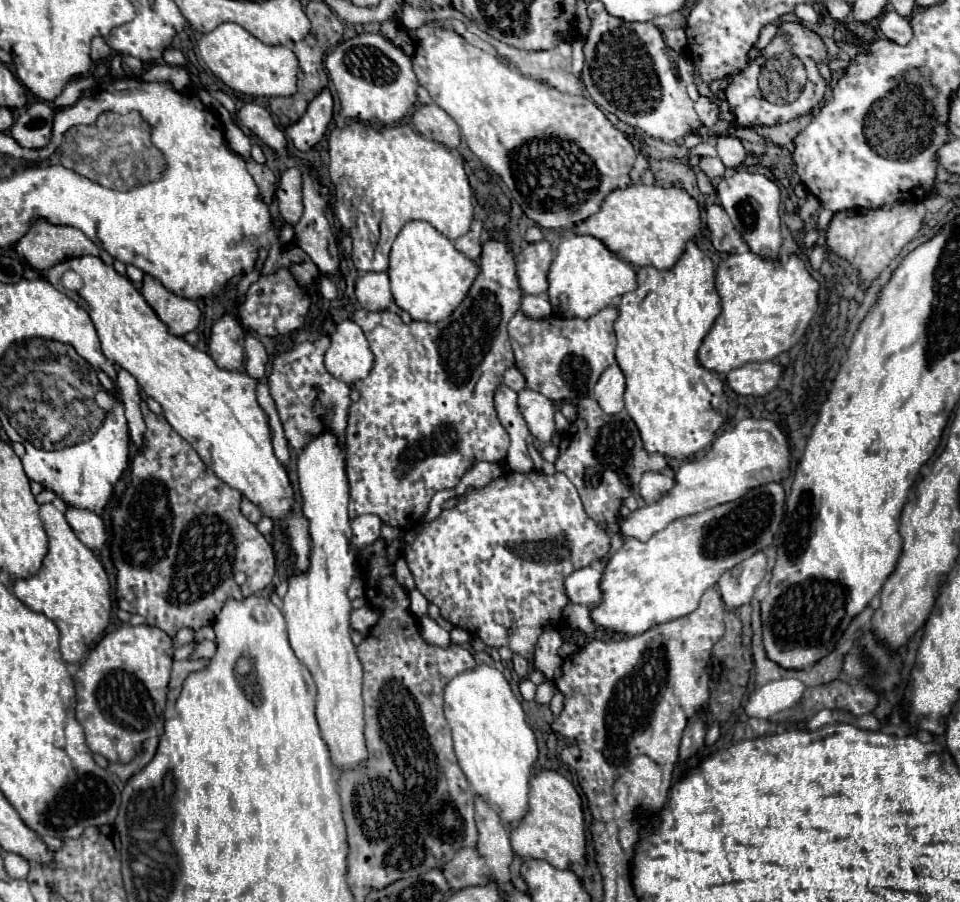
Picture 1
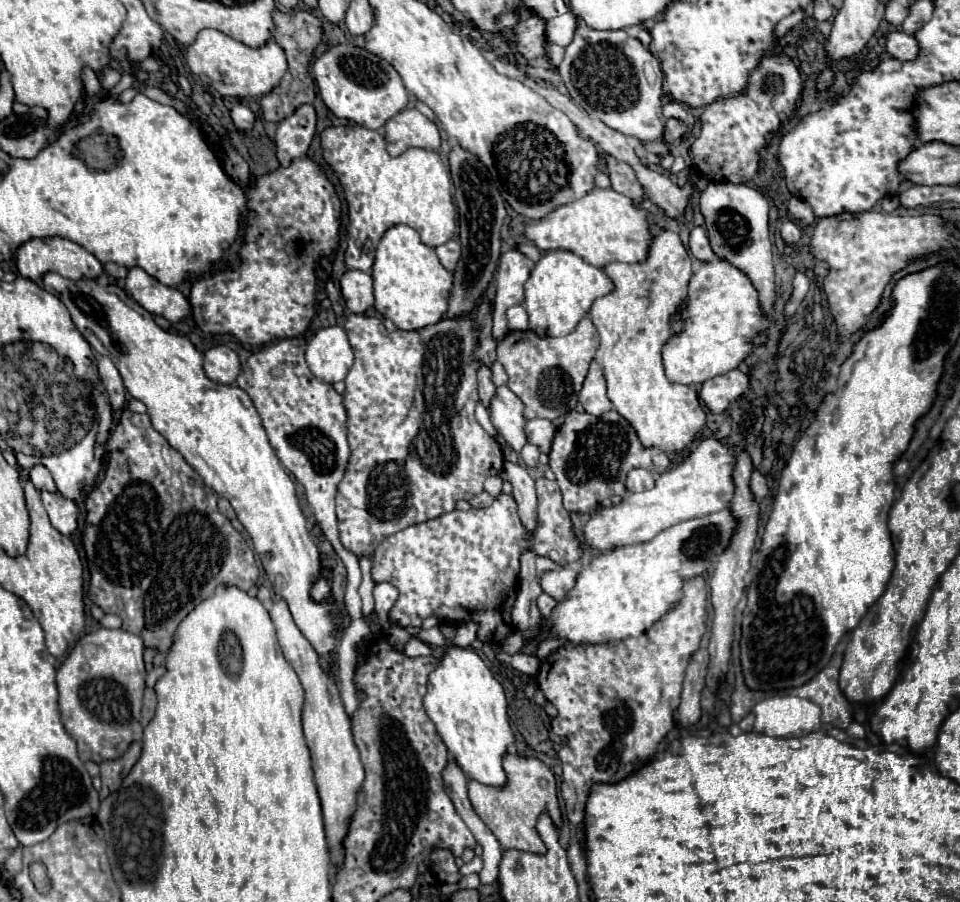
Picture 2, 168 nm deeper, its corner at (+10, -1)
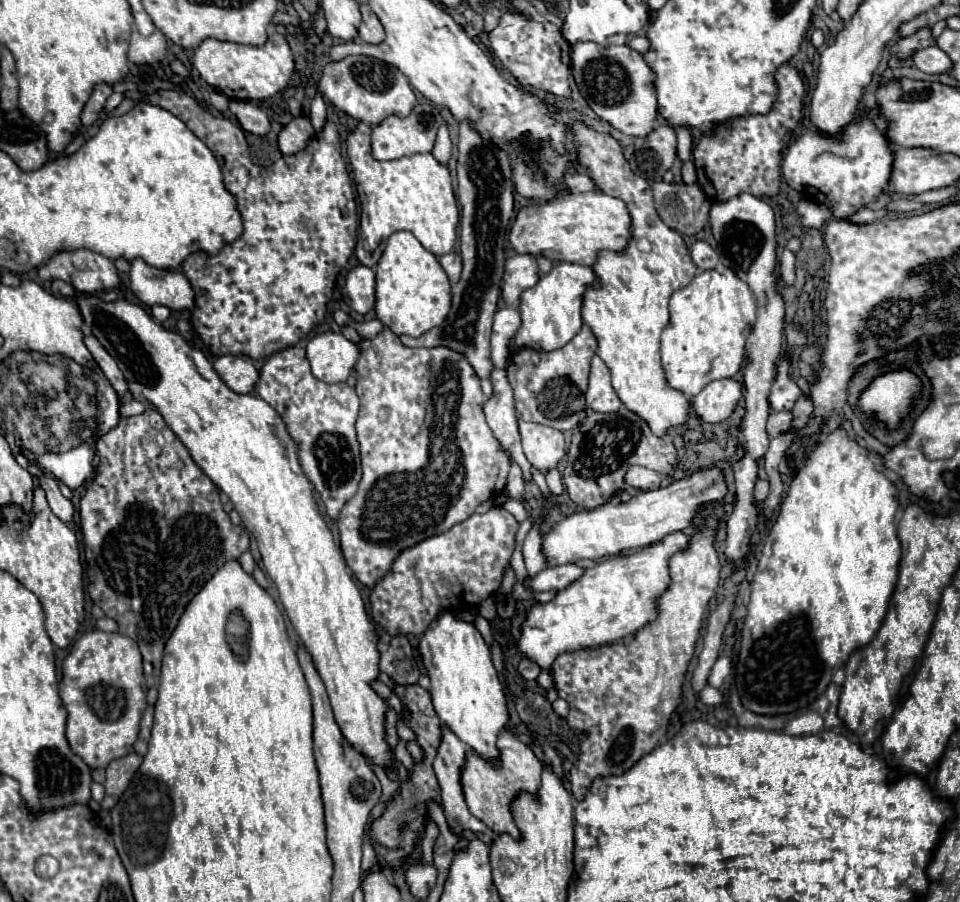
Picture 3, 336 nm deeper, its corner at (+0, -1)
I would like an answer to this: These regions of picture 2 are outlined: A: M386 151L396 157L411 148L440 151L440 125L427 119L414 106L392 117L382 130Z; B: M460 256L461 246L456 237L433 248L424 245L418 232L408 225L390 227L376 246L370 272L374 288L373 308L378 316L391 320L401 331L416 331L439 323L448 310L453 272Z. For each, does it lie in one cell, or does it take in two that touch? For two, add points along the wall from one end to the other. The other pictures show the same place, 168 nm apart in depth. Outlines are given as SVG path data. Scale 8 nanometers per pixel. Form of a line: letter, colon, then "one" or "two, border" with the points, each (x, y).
A: one
B: two, border (434, 248), (433, 250), (439, 263), (445, 269), (452, 272)

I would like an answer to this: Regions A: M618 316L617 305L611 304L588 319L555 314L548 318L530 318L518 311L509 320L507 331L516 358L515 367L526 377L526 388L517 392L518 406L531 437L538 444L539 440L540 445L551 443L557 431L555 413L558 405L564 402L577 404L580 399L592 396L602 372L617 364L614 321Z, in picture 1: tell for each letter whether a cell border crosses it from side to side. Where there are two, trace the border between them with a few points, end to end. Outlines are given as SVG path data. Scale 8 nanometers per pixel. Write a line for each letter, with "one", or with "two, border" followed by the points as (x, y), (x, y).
A: two, border (526, 387), (544, 394), (557, 406)

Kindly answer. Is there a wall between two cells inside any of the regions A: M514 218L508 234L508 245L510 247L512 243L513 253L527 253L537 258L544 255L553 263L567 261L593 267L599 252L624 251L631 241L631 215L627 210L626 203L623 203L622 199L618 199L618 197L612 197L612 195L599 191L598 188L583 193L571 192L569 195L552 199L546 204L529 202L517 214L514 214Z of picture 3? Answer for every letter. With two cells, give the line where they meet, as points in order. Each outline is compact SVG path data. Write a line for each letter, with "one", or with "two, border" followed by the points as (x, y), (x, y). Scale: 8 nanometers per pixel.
A: one

